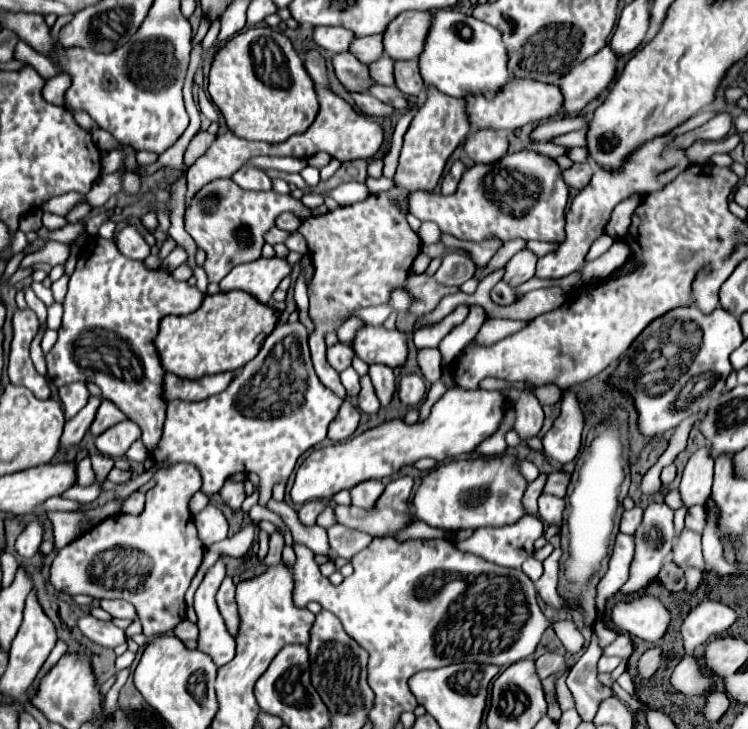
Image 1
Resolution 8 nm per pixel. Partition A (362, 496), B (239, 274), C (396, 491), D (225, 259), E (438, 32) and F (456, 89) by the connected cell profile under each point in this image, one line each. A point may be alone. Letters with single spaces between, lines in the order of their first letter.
A
B
C
D
E F

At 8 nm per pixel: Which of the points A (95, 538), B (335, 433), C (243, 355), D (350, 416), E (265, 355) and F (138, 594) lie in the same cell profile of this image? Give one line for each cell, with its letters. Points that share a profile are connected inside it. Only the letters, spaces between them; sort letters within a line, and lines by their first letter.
A F
B D
C
E

